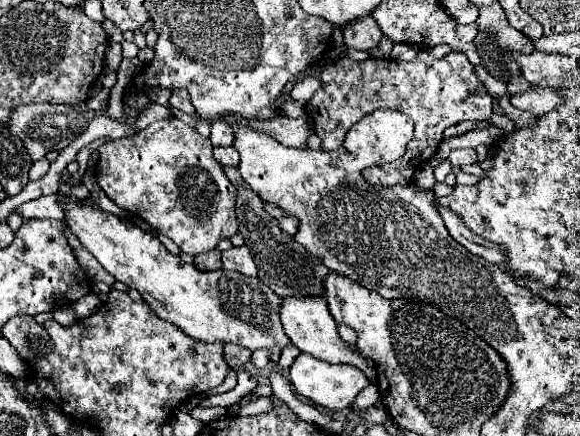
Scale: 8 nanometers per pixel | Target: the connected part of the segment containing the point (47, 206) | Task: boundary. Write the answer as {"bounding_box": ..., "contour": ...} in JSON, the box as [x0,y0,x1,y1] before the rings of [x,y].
{"bounding_box":[16,195,64,219],"contour":[[[48,195],[48,197],[40,197],[28,203],[22,203],[20,207],[16,207],[16,211],[22,215],[22,219],[64,219],[64,211],[56,201],[56,195]]]}

